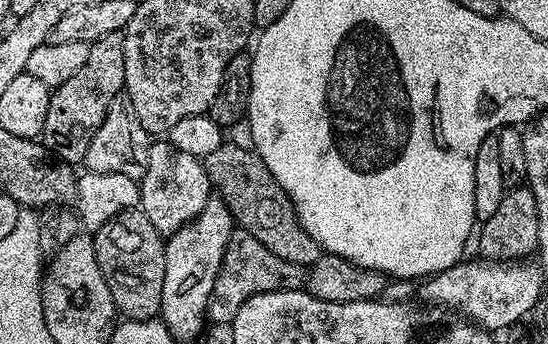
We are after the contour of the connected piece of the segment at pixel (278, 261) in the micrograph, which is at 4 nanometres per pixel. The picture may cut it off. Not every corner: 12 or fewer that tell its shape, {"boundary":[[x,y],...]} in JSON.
{"boundary":[[236,229],[206,317],[234,322],[258,294],[297,290],[304,267]]}

